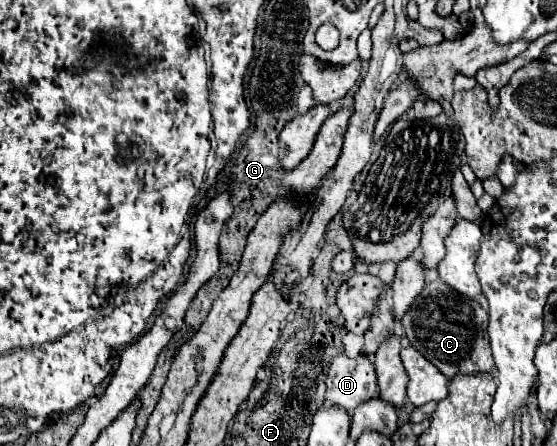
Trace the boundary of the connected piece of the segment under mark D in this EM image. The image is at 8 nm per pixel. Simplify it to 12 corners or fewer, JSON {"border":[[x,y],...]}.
{"border":[[365,356],[333,358],[327,402],[353,412],[377,392]]}

